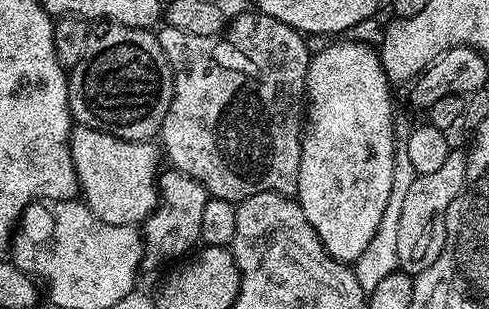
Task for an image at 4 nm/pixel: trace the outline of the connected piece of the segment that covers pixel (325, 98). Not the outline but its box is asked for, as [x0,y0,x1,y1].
[295,38,395,262]

